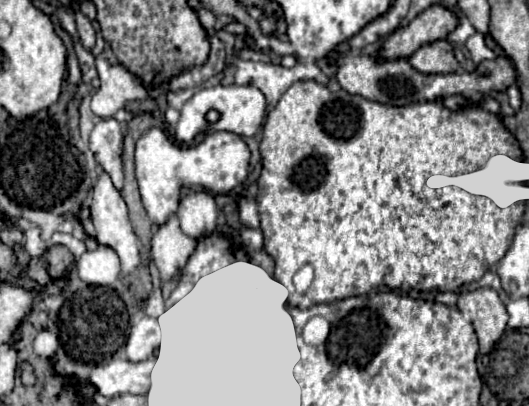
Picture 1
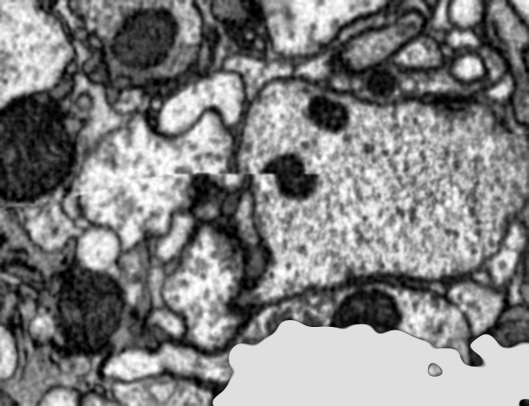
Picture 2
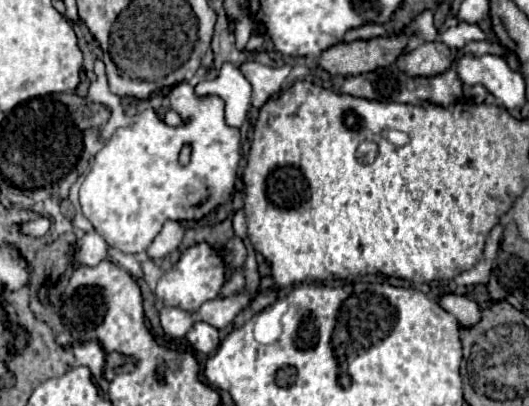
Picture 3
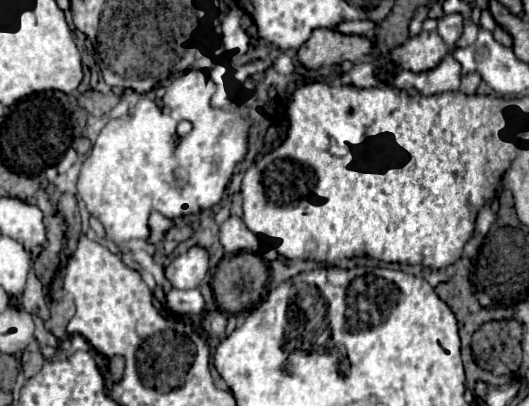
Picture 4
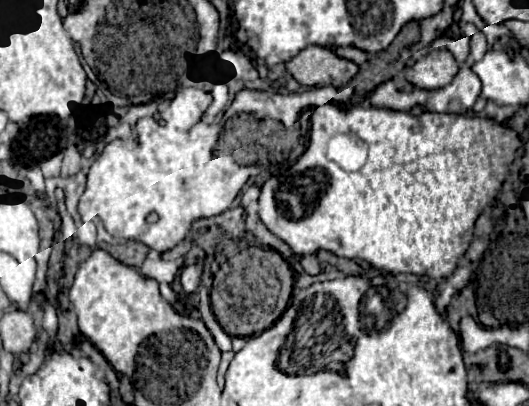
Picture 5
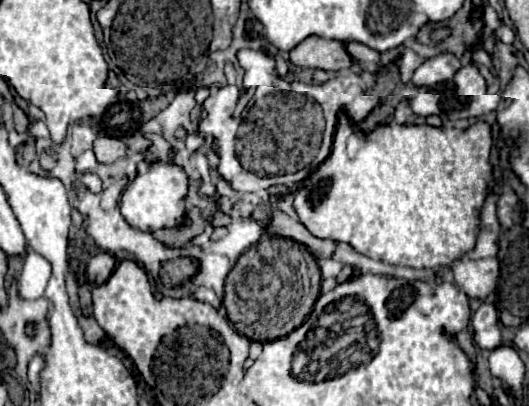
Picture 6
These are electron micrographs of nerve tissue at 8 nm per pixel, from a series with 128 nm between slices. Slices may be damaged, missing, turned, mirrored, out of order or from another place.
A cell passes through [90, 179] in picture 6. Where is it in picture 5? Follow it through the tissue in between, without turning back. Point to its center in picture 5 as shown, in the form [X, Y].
[173, 360]

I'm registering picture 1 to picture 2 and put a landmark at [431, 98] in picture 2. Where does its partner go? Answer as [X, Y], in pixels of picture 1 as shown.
[445, 105]

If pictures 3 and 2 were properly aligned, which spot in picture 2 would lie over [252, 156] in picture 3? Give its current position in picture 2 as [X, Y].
[245, 157]

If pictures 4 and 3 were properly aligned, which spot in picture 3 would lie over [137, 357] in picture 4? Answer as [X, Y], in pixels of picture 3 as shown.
[136, 367]

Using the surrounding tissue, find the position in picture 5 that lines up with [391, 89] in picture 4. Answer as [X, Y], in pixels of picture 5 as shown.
[403, 100]

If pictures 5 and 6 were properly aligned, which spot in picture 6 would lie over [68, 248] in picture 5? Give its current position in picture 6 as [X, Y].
[87, 248]

